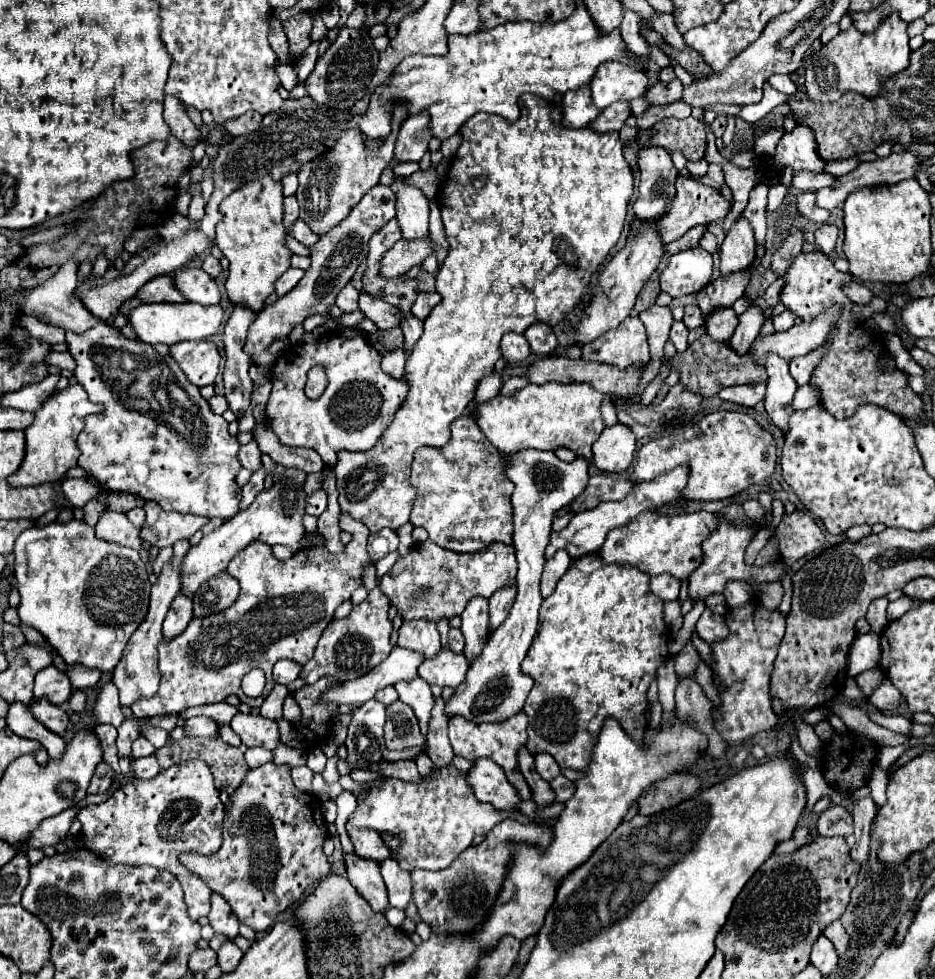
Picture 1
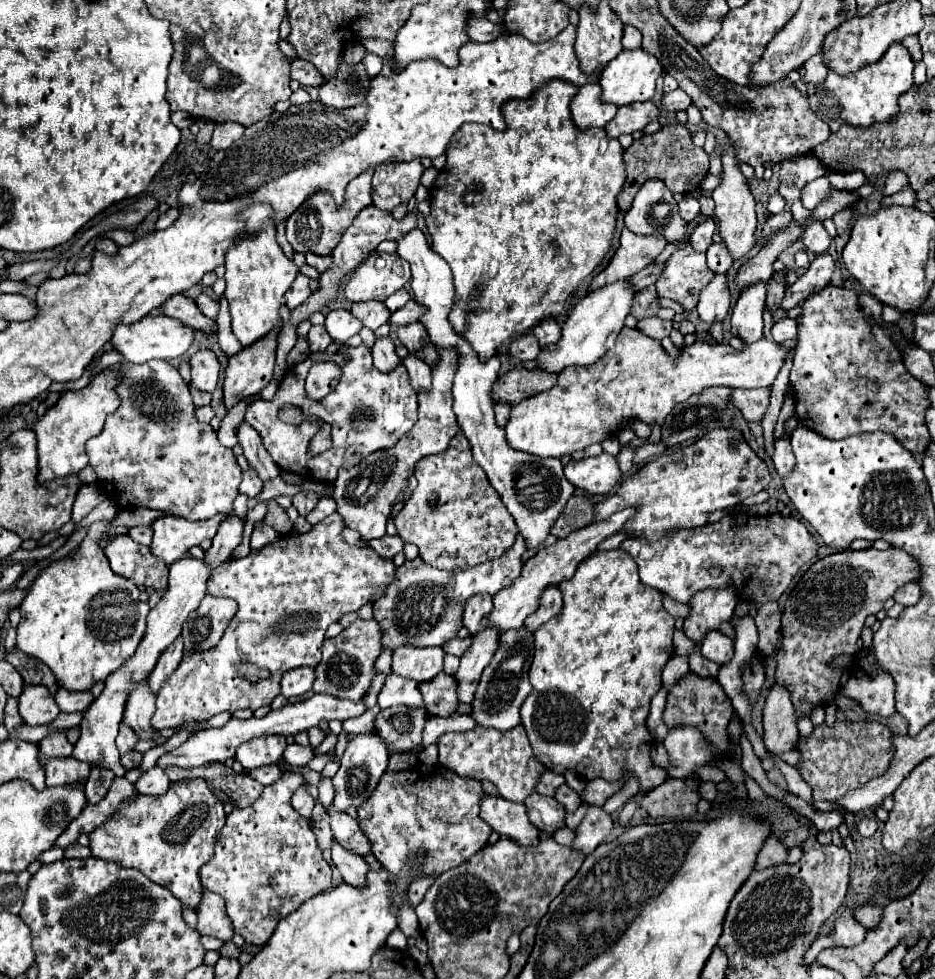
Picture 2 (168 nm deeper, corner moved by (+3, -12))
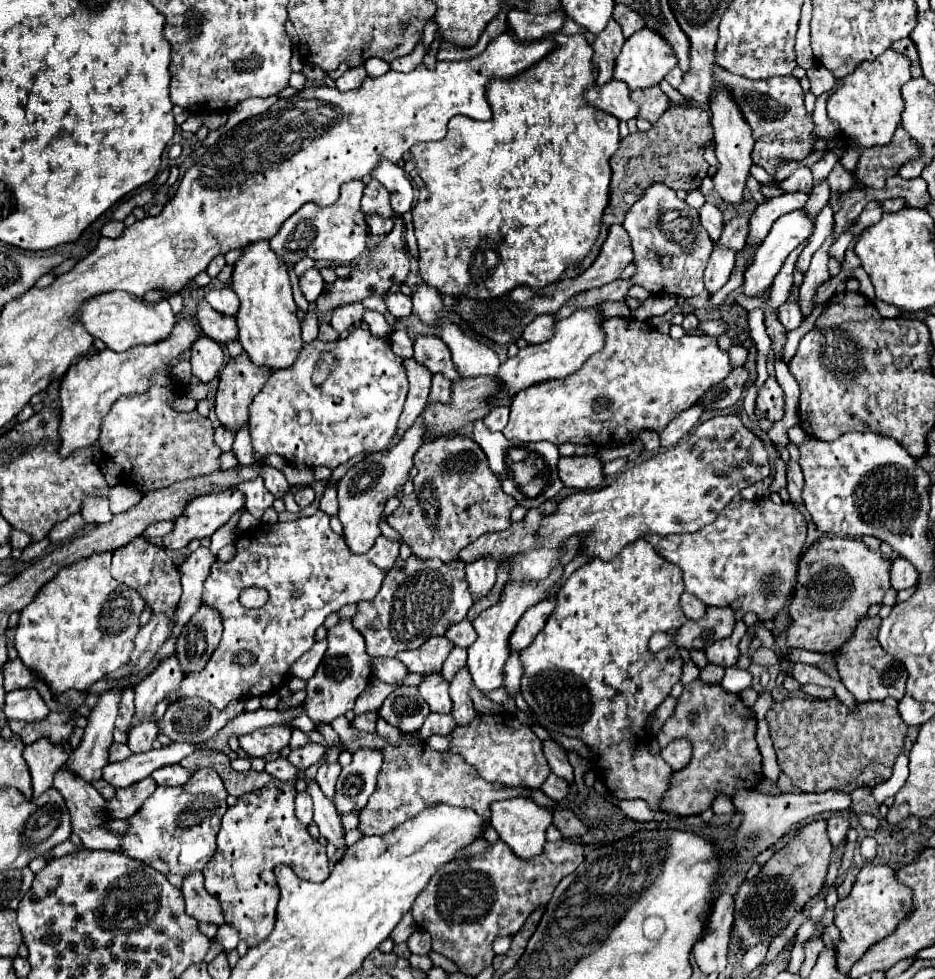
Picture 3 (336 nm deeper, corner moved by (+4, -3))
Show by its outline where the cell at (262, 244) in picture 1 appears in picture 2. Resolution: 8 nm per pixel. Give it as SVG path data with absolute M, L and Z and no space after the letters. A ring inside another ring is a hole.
M257 203L243 211L241 219L247 223L247 231L257 231L257 235L251 239L241 239L225 255L225 297L229 301L233 335L241 341L243 347L253 345L257 339L267 337L275 327L281 327L279 309L285 305L283 295L299 273L293 261L283 255L275 239L275 225L271 225L271 213L273 211L267 203Z

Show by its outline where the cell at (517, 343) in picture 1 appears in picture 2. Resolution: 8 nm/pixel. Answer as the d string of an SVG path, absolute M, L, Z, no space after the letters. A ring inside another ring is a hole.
M527 333L511 343L509 353L511 353L511 357L521 359L521 361L533 361L539 355L539 351L541 351L541 347L539 347L537 337L533 333Z

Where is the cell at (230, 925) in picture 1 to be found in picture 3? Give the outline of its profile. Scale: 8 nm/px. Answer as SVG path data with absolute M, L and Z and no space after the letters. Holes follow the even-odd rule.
M194 872L194 876L184 878L182 894L186 900L186 914L196 918L198 922L212 922L222 926L226 920L222 916L222 908L214 896L210 896L204 888L202 872Z

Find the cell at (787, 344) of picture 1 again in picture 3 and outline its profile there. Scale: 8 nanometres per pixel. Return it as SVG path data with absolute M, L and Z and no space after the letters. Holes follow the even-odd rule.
M610 318L606 320L606 332L608 332L608 340L602 348L602 352L596 352L594 356L590 356L590 360L586 360L582 364L582 368L566 378L560 378L560 380L548 380L548 382L542 382L542 384L534 384L534 386L528 386L524 390L520 390L512 404L510 404L510 422L508 426L502 430L502 434L508 438L508 440L520 440L520 442L552 442L556 446L564 444L564 442L572 442L572 444L604 444L604 446L614 446L614 444L626 444L626 442L632 442L638 438L638 430L642 428L650 428L650 430L656 430L656 432L662 432L668 422L672 418L676 418L682 410L690 408L708 388L716 386L718 382L722 382L730 372L732 372L732 364L730 364L730 356L726 350L722 350L716 342L714 336L682 336L680 340L672 340L668 334L662 334L658 332L656 328L650 328L648 322L640 322L636 318Z

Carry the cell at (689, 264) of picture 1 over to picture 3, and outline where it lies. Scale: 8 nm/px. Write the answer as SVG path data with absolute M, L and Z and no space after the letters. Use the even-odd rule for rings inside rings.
M660 182L650 184L642 192L640 200L636 200L632 204L632 208L628 210L624 228L630 234L632 248L634 248L634 262L636 262L636 274L632 276L634 284L638 284L654 294L668 292L678 298L692 298L704 290L702 274L704 274L704 268L712 254L714 242L710 240L706 230L700 226L698 212L694 208L690 208L688 204L684 204L684 200L680 200L672 188L668 188L666 184L660 184ZM666 210L686 212L688 214L686 224L674 226L670 230L662 230L658 226L658 220Z

